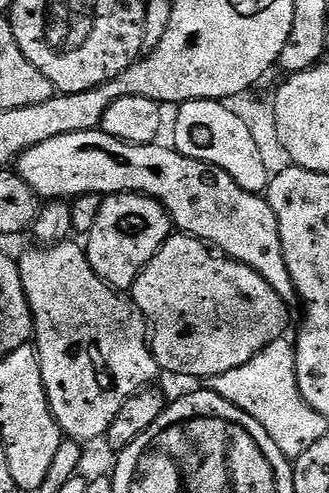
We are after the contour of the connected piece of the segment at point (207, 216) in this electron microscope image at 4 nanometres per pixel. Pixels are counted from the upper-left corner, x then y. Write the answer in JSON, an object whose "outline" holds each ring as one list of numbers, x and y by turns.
{"outline":[[100,128,72,132,64,136,52,136,52,140,44,140,44,144,36,144,25,150,16,159,16,172,42,200,73,200,85,194,143,194,154,198,170,213,171,223,181,233,209,244,215,251,233,258,235,262,251,266,257,274,264,276,264,280,268,280,268,284,272,284,272,288,286,303,297,303,298,289,294,287,288,264,284,264,280,228,265,197,245,191,223,168,205,163,204,160,192,159,190,155,181,155,169,145,160,145,128,143,108,136]]}

